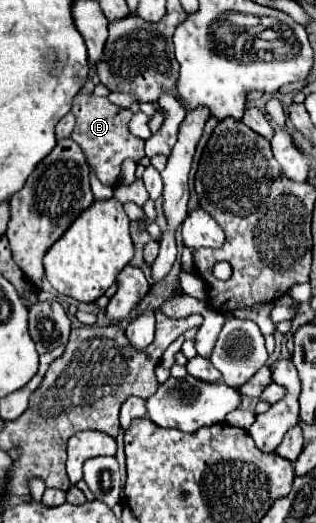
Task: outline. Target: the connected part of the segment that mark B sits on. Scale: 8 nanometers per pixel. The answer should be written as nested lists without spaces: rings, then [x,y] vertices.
[[[79,93],[75,99],[73,99],[73,107],[71,107],[71,113],[75,115],[77,119],[77,125],[73,129],[73,135],[71,139],[83,149],[89,165],[95,169],[99,181],[103,185],[109,185],[109,187],[115,187],[117,181],[119,181],[119,171],[121,171],[121,163],[125,159],[133,159],[133,161],[139,161],[145,151],[145,141],[143,139],[137,139],[129,133],[129,119],[133,117],[133,113],[129,109],[123,109],[123,107],[117,107],[113,105],[107,97],[97,97],[93,93],[89,95],[83,95]]]

